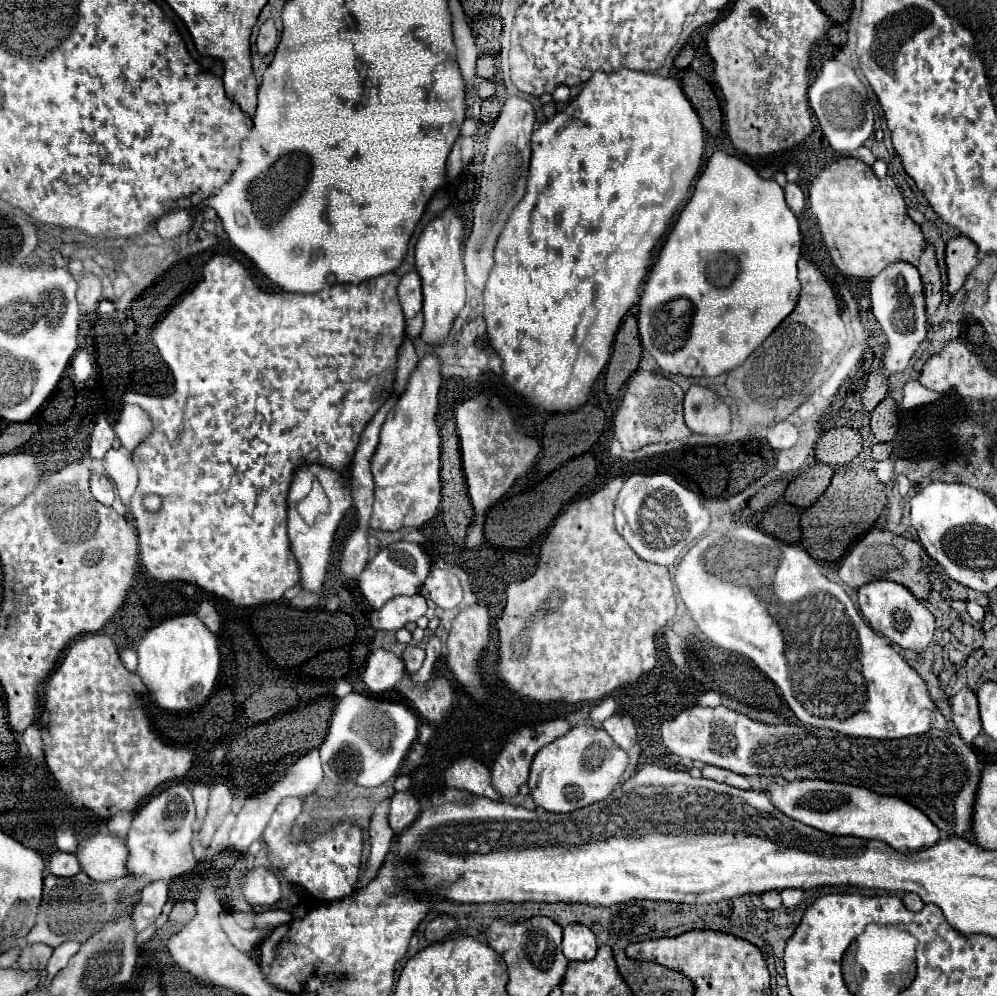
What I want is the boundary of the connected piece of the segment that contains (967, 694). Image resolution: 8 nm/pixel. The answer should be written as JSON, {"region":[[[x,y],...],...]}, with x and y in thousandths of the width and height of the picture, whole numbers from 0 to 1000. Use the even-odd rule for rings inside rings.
{"region":[[[964,692],[958,700],[954,700],[954,720],[968,746],[976,743],[984,736],[984,722],[980,710],[980,698],[974,692]]]}

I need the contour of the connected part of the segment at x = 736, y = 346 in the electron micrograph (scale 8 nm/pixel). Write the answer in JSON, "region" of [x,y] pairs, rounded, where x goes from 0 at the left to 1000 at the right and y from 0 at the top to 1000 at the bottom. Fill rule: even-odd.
{"region":[[[717,152],[645,288],[641,304],[641,336],[645,348],[665,372],[689,379],[719,379],[745,366],[797,310],[803,292],[799,280],[801,256],[803,232],[799,218],[789,210],[785,190],[777,182],[763,180],[743,160]],[[729,262],[737,262],[737,278],[729,276]]]}

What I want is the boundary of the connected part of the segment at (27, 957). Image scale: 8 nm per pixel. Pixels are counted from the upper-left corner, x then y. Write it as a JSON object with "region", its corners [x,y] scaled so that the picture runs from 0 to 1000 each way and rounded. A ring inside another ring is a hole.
{"region":[[[41,947],[25,949],[23,955],[21,955],[21,961],[17,965],[17,971],[23,973],[23,975],[29,975],[29,973],[45,973],[51,957],[53,957],[53,953],[49,949],[41,949]]]}

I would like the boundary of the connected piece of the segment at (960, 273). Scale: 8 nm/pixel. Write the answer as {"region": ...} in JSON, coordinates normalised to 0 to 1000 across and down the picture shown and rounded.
{"region":[[[966,236],[956,238],[948,250],[948,264],[950,264],[950,282],[952,282],[950,292],[952,298],[958,298],[958,294],[966,288],[968,278],[982,266],[980,246]]]}

